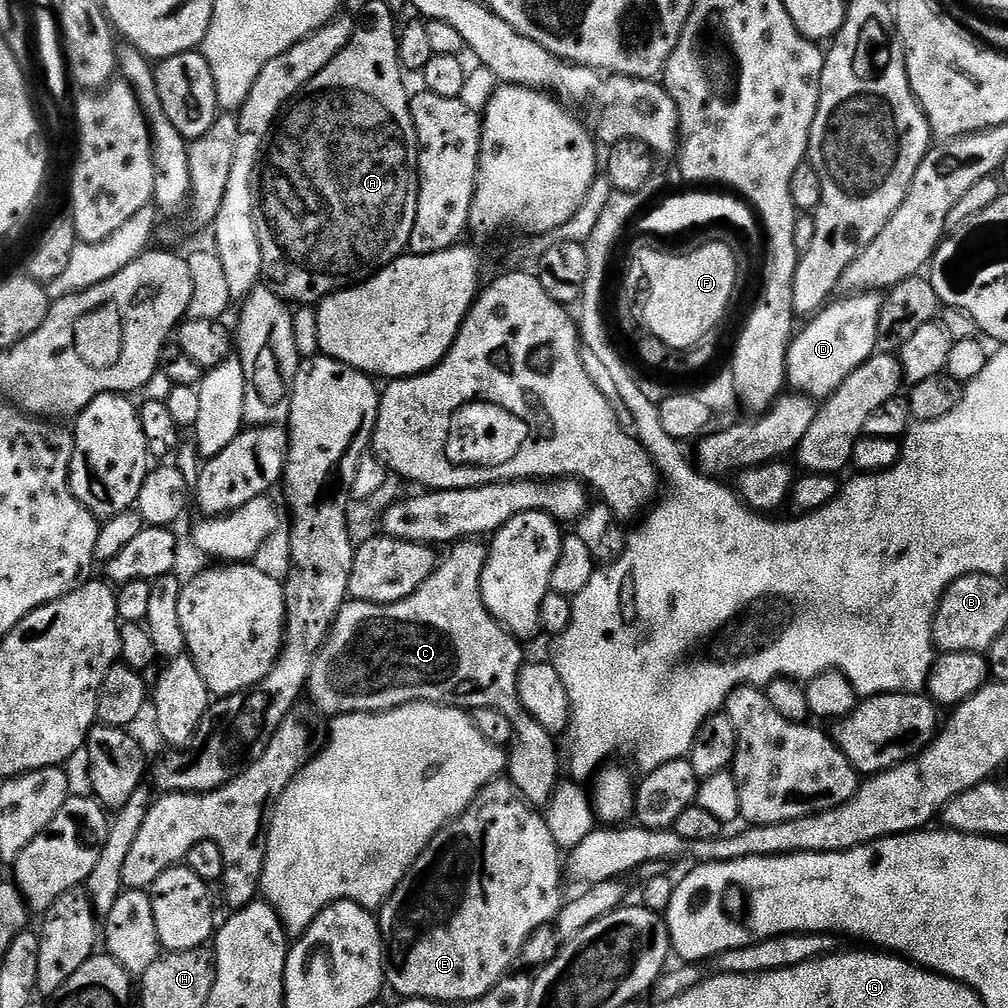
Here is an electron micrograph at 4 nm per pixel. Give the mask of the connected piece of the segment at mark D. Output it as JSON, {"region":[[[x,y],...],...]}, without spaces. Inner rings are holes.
{"region":[[[864,292],[861,296],[838,300],[815,313],[805,323],[809,324],[793,335],[788,346],[788,384],[796,387],[793,389],[799,395],[816,402],[832,396],[834,390],[838,390],[838,386],[842,386],[842,382],[876,352],[878,314],[884,305],[883,299],[872,292]]]}

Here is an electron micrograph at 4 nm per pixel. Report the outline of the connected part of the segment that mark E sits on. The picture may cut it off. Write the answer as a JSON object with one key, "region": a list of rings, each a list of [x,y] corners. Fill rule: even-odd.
{"region":[[[507,778],[491,780],[476,795],[474,802],[468,809],[457,820],[453,820],[452,823],[443,828],[428,843],[426,850],[416,859],[412,869],[404,876],[404,881],[394,889],[384,907],[379,909],[378,919],[380,933],[384,939],[387,987],[389,989],[393,988],[400,995],[400,998],[411,998],[413,1000],[435,1000],[437,1002],[457,1000],[457,1002],[463,1002],[482,998],[499,980],[503,980],[513,971],[512,963],[519,958],[524,943],[532,935],[535,937],[541,929],[555,921],[562,907],[560,872],[562,876],[562,849],[554,842],[554,838],[550,834],[550,826],[546,826],[543,815],[533,805],[520,799],[520,794],[511,780]]]}

